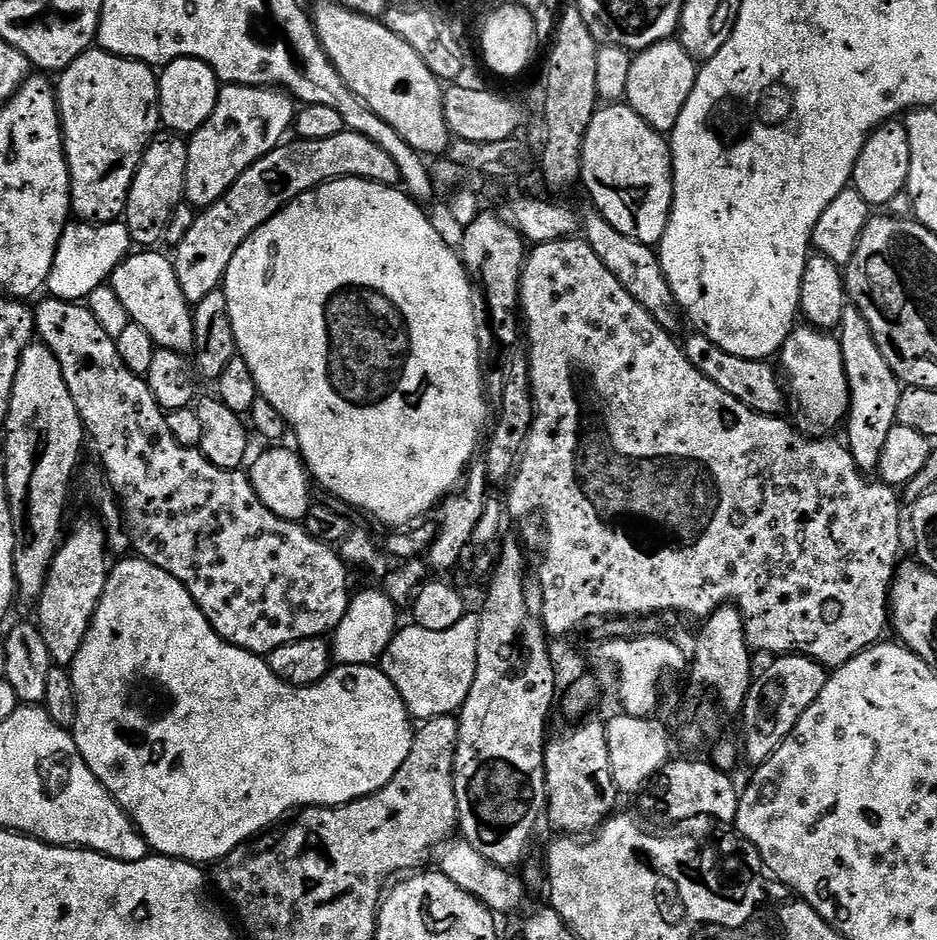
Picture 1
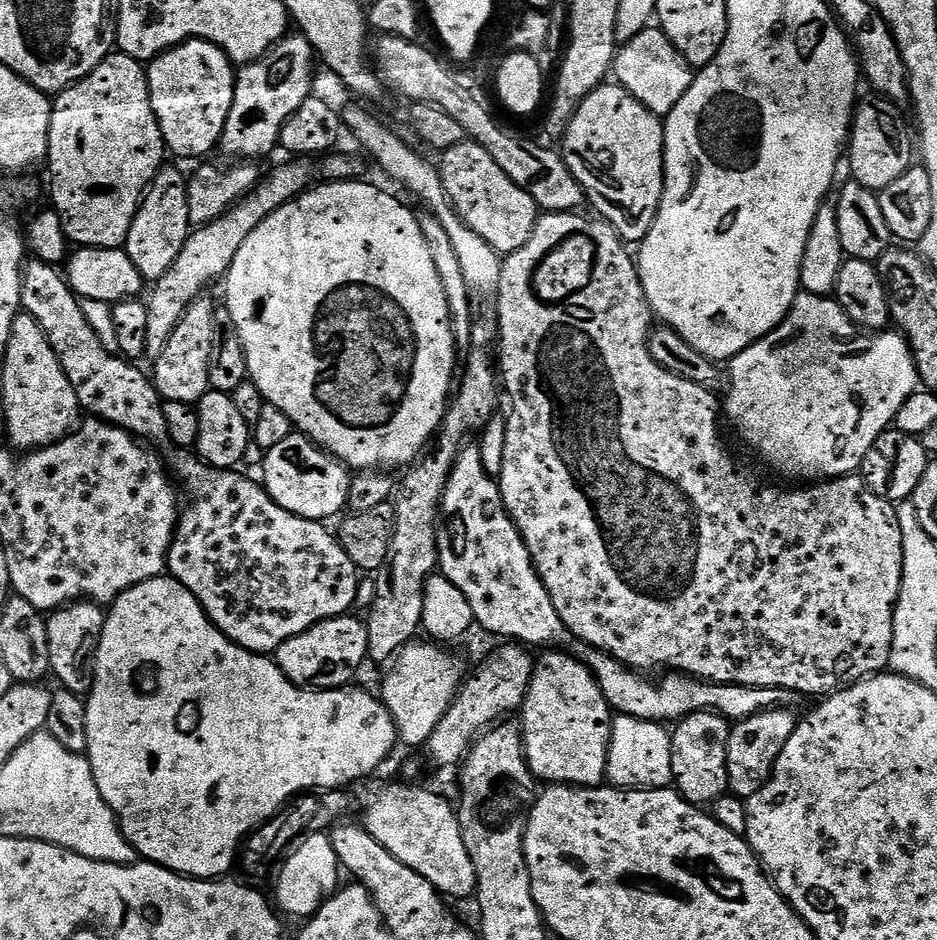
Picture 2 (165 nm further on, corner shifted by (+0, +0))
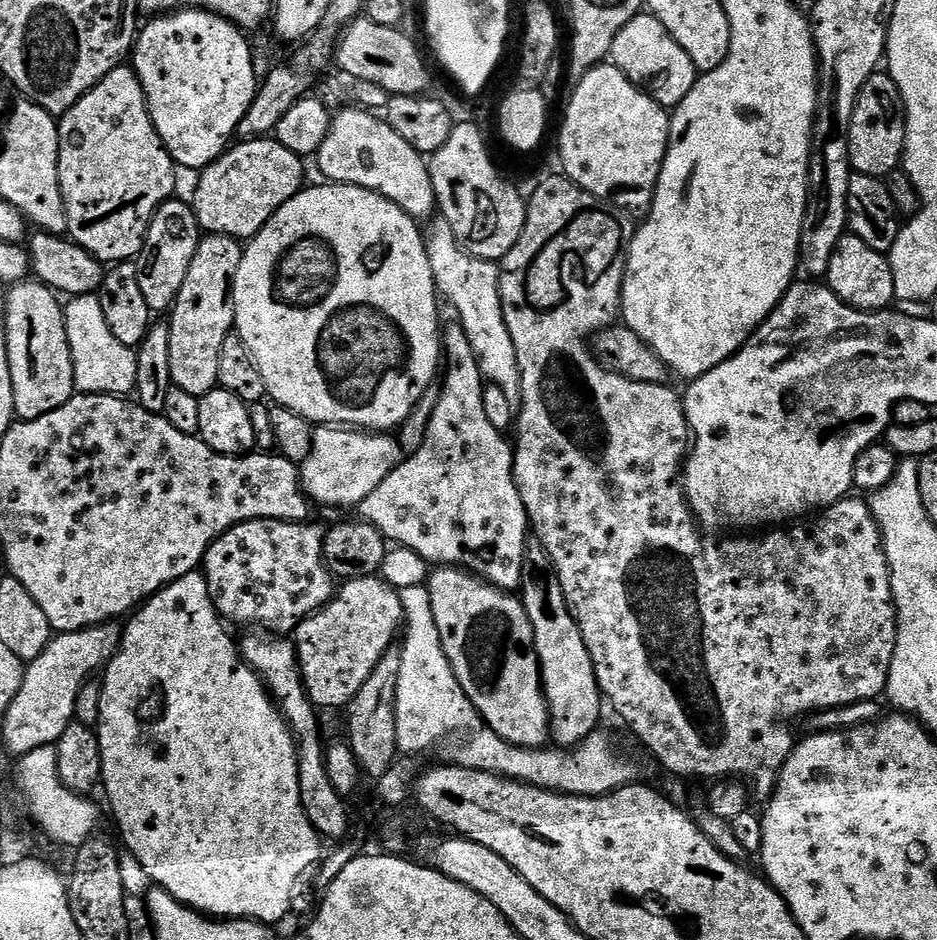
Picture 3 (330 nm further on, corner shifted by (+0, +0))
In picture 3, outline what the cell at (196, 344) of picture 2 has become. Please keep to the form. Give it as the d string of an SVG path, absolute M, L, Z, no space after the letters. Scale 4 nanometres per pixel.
M204 234L194 250L194 258L190 258L186 282L182 282L182 290L178 290L176 303L170 309L172 320L167 321L172 382L175 387L186 390L186 394L199 398L218 385L218 354L236 322L230 303L232 277L238 274L243 257L241 241L229 236Z

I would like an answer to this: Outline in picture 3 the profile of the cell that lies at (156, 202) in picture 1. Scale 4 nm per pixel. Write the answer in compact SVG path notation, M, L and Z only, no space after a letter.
M173 198L167 200L152 215L148 224L148 233L144 236L144 245L134 263L138 274L138 287L146 298L146 306L154 314L167 313L176 303L178 290L186 282L186 270L190 270L190 258L200 244L202 229L191 203L187 199Z

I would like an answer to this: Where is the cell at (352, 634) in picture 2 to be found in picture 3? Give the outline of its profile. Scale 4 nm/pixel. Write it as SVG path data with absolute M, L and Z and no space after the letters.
M379 575L343 581L335 589L332 599L320 611L303 620L294 633L296 658L300 664L300 677L304 679L304 688L317 709L343 709L347 706L358 694L358 690L362 690L362 682L370 678L374 666L384 656L385 650L393 645L395 640L392 639L395 636L397 639L404 623L404 607L399 591L391 588Z

